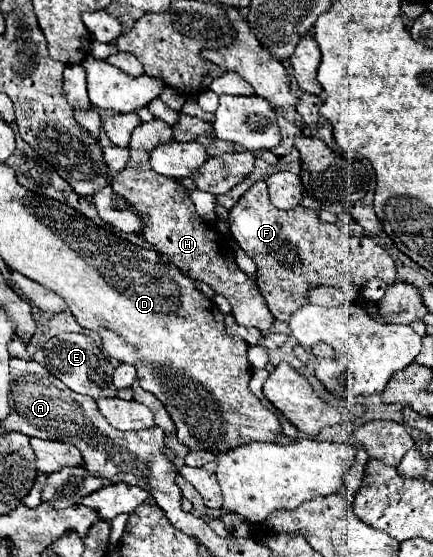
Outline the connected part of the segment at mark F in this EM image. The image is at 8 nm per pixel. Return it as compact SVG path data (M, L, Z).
M265 180L255 182L239 200L237 204L229 210L229 230L231 236L237 240L239 248L257 264L257 274L259 274L259 290L271 310L271 314L277 320L289 320L289 316L305 304L307 290L315 284L323 286L335 286L341 288L349 298L355 298L357 292L363 288L363 284L369 278L381 278L389 284L397 280L395 274L395 262L391 256L377 246L371 238L363 236L357 240L351 240L349 236L341 234L335 224L327 224L319 220L319 214L311 208L305 206L295 206L293 210L279 210L271 204L267 198L267 184Z

